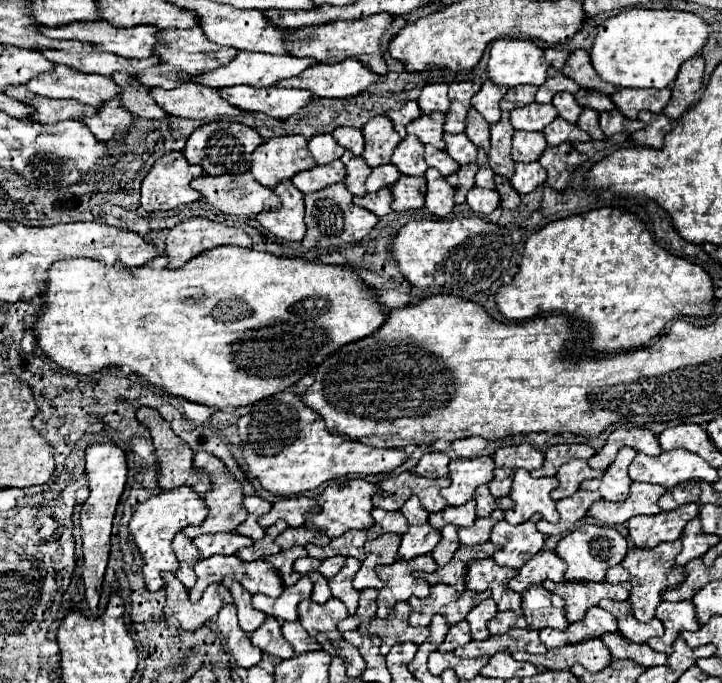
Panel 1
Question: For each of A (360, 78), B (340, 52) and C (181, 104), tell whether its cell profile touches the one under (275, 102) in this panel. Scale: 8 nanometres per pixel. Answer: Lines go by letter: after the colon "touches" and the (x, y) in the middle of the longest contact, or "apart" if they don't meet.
A: touches (297, 88)
B: apart
C: touches (230, 102)

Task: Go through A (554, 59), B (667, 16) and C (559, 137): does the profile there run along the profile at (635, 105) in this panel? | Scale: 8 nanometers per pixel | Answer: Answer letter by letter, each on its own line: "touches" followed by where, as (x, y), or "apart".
A: apart
B: touches (644, 87)
C: apart

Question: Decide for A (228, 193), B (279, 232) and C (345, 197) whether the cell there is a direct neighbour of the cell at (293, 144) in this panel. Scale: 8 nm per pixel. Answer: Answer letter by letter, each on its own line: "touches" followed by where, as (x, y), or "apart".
A: touches (257, 181)
B: touches (281, 181)
C: apart

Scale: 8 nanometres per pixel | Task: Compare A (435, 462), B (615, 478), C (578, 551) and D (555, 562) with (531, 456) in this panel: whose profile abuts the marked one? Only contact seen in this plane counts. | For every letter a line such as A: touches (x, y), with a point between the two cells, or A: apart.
A: apart
B: apart
C: apart
D: apart

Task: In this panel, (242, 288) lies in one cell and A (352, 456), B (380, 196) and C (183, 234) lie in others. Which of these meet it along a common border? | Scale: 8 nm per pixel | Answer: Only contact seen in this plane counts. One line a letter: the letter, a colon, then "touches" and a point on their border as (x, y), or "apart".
A: touches (262, 398)
B: apart
C: touches (206, 250)

